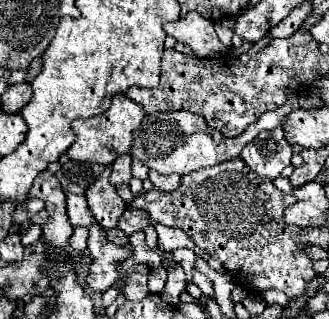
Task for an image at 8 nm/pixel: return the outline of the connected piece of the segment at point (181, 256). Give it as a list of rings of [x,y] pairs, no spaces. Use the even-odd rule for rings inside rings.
[[[176,249],[172,255],[174,255],[174,259],[184,267],[184,271],[186,271],[186,281],[192,281],[192,269],[194,269],[194,263],[196,263],[194,253],[192,253],[190,249]]]

